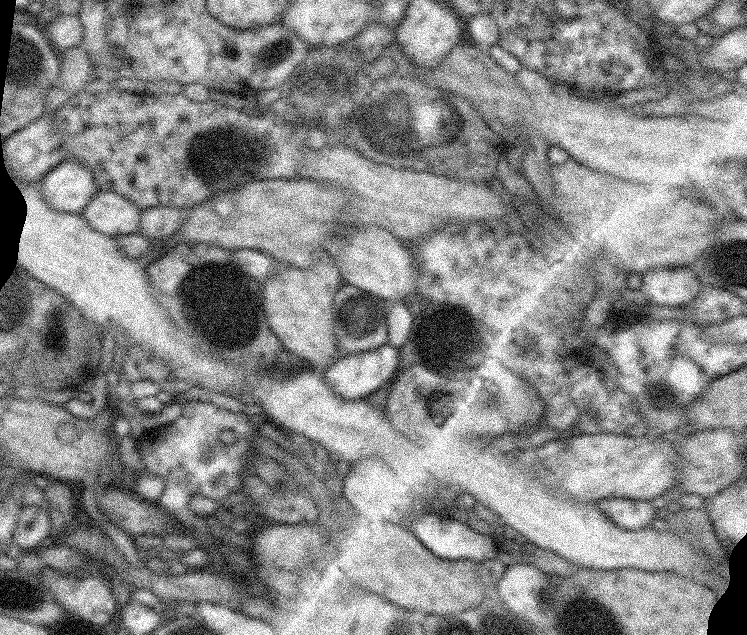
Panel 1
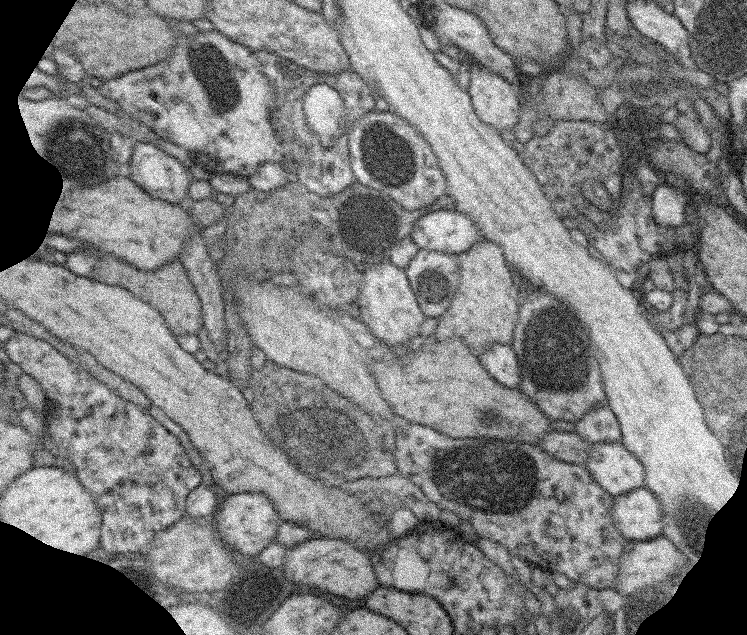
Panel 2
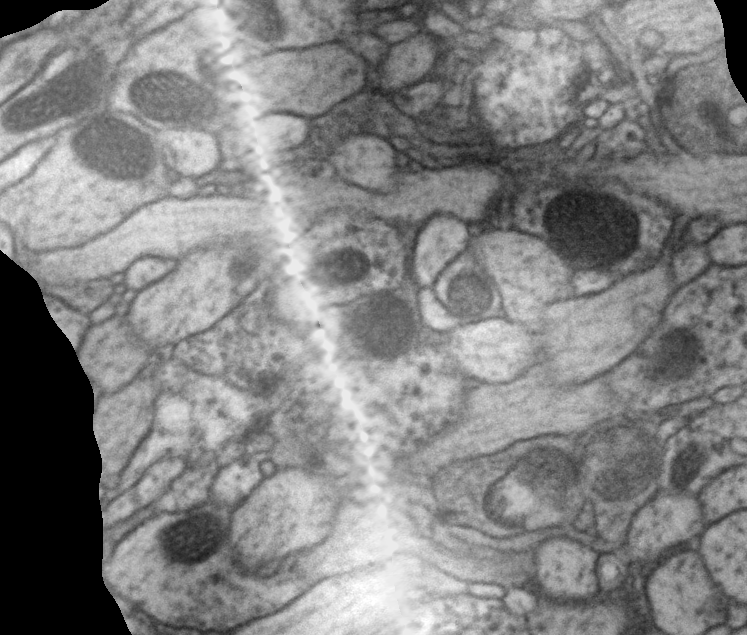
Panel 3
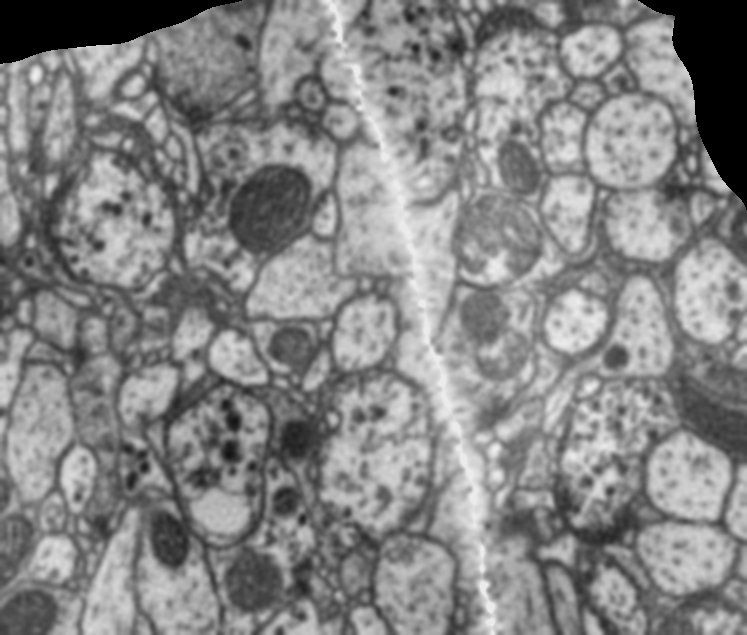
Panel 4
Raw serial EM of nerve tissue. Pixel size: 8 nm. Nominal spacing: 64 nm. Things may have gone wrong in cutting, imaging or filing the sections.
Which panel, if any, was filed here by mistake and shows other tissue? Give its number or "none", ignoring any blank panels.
none

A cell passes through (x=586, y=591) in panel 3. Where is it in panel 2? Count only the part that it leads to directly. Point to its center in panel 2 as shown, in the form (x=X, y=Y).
(x=247, y=524)

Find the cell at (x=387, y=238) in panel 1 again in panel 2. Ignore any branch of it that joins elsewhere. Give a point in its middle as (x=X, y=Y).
(x=388, y=309)

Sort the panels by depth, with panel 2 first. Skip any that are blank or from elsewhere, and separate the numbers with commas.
2, 1, 3, 4

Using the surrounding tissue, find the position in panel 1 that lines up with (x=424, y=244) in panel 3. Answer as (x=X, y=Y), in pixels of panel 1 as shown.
(x=368, y=385)

